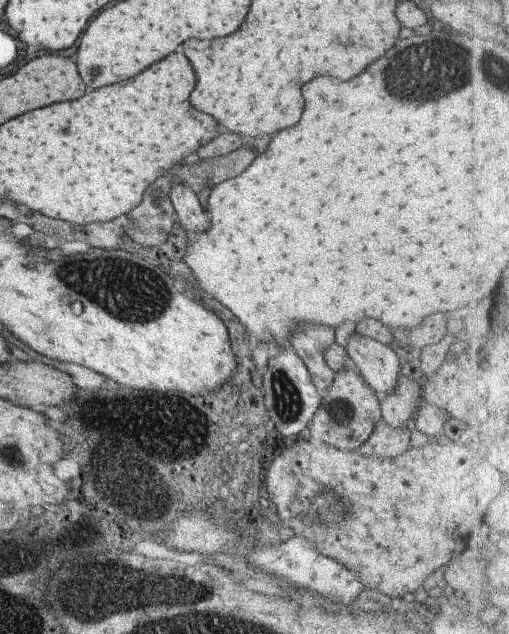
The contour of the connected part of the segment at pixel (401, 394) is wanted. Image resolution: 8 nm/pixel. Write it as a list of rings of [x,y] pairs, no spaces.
[[[400,374],[394,390],[378,399],[381,421],[393,428],[404,425],[422,404],[421,395],[421,381]]]

